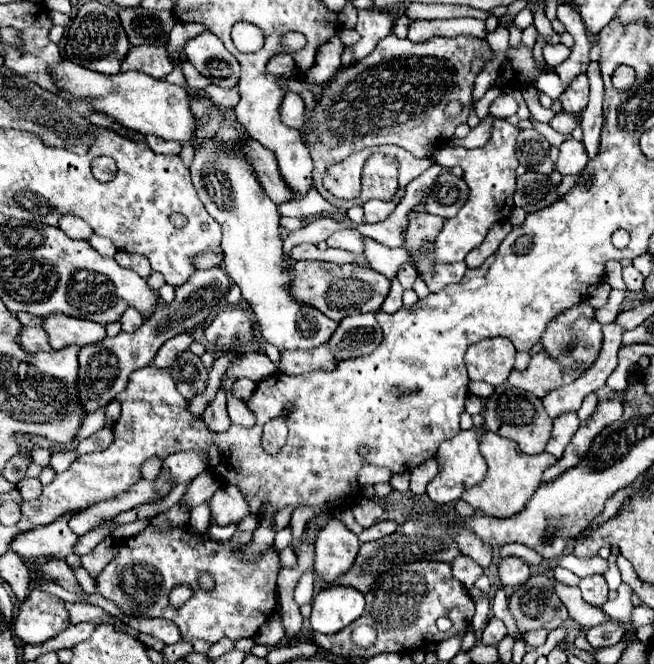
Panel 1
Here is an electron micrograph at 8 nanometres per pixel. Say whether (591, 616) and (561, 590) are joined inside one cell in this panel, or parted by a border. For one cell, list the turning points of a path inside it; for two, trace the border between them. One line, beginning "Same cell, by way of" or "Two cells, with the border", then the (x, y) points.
Same cell, by way of (576, 605)

